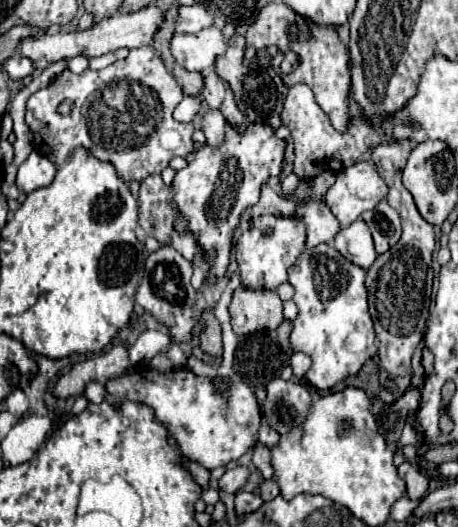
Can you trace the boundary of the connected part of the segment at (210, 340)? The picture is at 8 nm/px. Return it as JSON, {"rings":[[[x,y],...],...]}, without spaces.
{"rings":[[[205,308],[203,310],[203,320],[205,320],[205,330],[199,336],[199,346],[213,356],[221,356],[223,346],[221,346],[221,324],[215,318],[213,310]]]}

